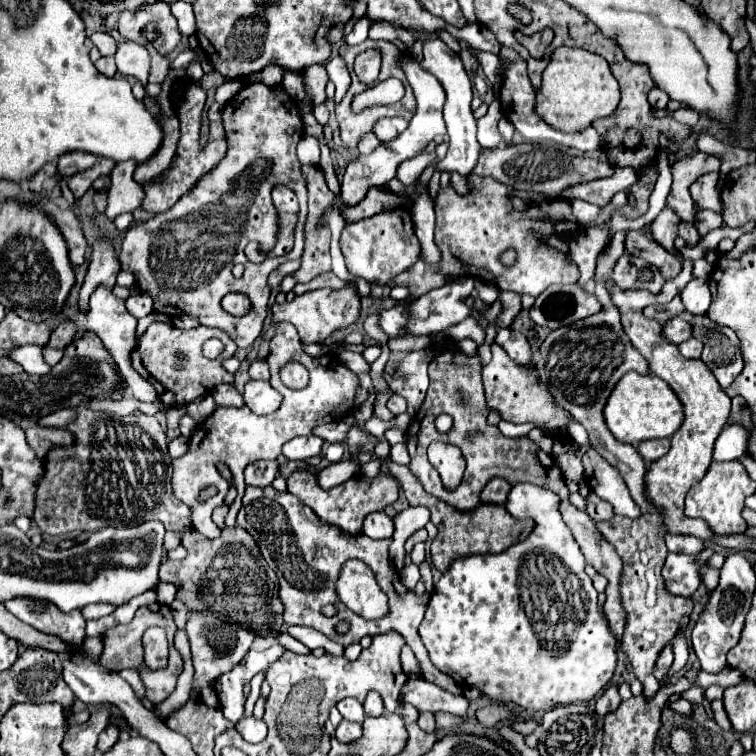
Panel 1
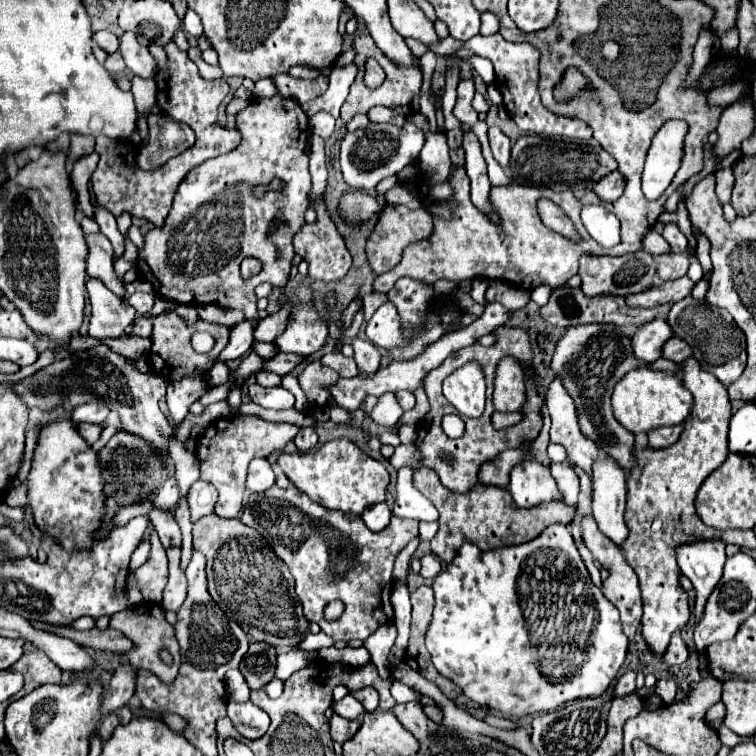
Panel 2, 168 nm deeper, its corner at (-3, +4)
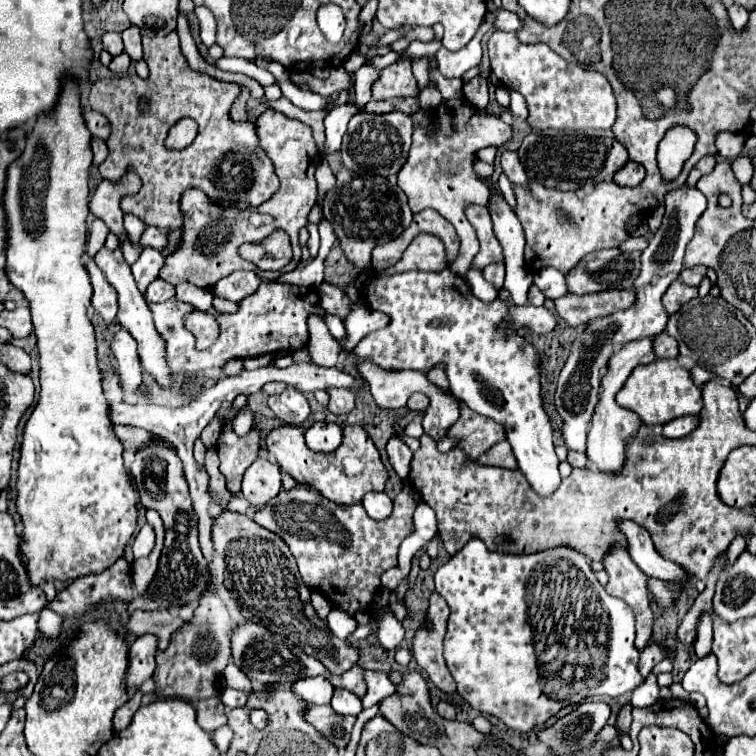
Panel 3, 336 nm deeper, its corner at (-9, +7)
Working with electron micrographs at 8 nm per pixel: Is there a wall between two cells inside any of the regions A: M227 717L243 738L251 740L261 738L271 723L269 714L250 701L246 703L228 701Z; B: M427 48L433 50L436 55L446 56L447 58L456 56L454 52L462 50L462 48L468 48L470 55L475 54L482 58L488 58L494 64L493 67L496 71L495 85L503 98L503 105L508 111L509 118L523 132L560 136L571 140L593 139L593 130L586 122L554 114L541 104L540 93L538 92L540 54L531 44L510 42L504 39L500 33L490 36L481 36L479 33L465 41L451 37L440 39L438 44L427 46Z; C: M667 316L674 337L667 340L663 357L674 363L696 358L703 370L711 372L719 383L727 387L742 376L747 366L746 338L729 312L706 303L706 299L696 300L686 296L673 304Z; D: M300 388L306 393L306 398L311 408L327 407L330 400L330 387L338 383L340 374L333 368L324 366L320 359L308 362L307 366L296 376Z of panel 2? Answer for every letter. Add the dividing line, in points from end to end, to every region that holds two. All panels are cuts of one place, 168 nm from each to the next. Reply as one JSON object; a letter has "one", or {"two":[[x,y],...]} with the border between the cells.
{"A":"one","B":"one","C":{"two":[[674,337],[681,337],[691,347],[693,356]]},"D":"one"}

